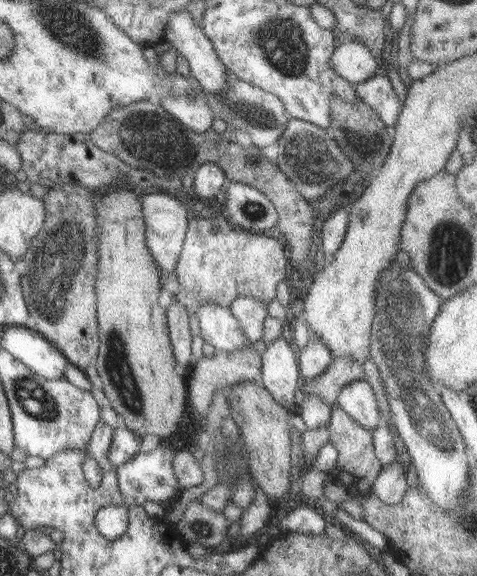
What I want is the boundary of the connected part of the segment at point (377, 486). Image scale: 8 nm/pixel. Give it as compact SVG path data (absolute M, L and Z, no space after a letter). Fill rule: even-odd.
M390 462L382 465L372 486L376 494L385 504L397 504L407 492L407 475L401 462Z

